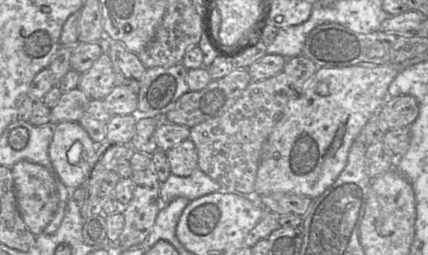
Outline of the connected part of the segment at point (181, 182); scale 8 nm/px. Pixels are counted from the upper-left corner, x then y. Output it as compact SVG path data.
M199 168L187 177L180 177L171 173L160 186L161 207L168 205L178 197L185 197L192 201L221 190L221 185Z

